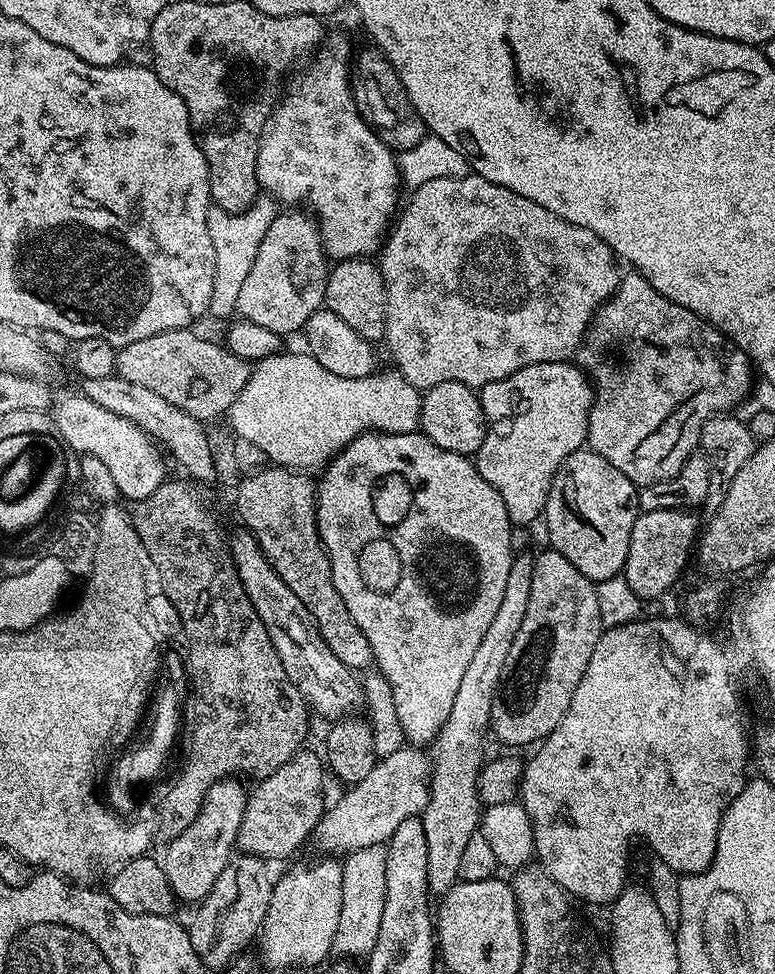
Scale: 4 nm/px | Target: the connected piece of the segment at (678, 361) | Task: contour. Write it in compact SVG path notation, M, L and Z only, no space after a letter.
M639 272L627 274L621 275L614 294L592 315L574 360L588 373L594 389L592 409L588 411L587 447L606 458L610 466L618 466L632 484L643 486L674 478L682 470L686 458L697 451L700 425L748 397L754 385L754 365L734 341L707 320L658 294Z

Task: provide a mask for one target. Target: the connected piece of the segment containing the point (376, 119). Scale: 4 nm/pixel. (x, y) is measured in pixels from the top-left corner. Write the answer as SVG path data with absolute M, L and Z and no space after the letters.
M367 46L360 53L355 53L350 64L350 83L352 97L362 119L367 122L382 138L387 148L393 153L409 152L418 142L422 142L426 135L424 119L414 110L414 102L406 94L406 86L398 78L394 66L384 57L384 53L375 46Z

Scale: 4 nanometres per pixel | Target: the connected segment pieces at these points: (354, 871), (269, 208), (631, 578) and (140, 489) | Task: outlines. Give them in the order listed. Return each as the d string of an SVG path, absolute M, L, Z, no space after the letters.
M383 844L360 847L343 859L342 909L332 943L333 953L342 958L366 958L377 942L386 898L386 854Z
M257 198L244 212L227 212L215 206L208 210L208 233L214 242L214 290L210 293L208 312L216 316L231 317L236 311L238 293L242 281L250 274L262 237L270 230L270 222L278 215L277 201L271 198Z
M680 508L641 511L637 515L622 575L641 600L656 598L677 582L700 532L696 515L691 509Z
M81 394L64 396L61 400L59 397L51 409L51 414L55 435L65 445L68 443L76 454L100 459L106 465L106 470L110 470L125 501L127 499L129 502L144 500L150 494L154 494L154 490L158 490L158 486L164 483L165 457L157 441L126 418L118 414L110 414L110 410L102 410L98 402L90 402L90 398Z

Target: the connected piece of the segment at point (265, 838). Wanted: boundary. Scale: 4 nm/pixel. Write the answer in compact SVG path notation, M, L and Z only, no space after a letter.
M301 750L291 756L278 770L263 777L260 784L248 794L246 814L242 814L242 826L238 830L236 843L241 853L257 856L265 862L284 860L299 850L304 839L316 831L316 823L326 811L324 804L323 759L309 750Z

